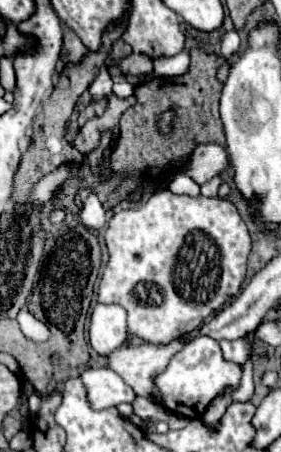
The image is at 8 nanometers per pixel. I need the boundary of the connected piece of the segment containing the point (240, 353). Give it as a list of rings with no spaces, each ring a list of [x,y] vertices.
[[[235,339],[235,341],[221,341],[221,349],[223,349],[223,357],[227,361],[239,363],[243,365],[249,357],[255,355],[255,343],[249,343],[247,339]]]

